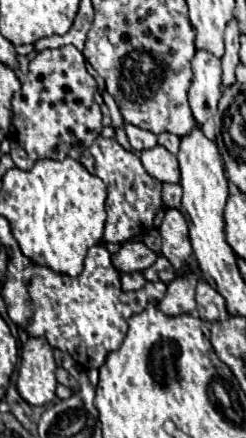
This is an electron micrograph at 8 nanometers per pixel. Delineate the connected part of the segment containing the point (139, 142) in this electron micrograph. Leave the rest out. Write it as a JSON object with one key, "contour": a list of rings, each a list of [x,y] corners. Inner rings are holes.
{"contour":[[[124,125],[124,131],[126,131],[128,141],[134,151],[144,151],[144,149],[150,149],[156,145],[156,135],[146,129],[140,129],[136,125]]]}

